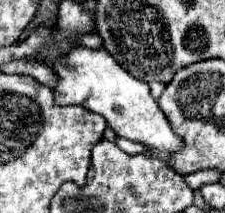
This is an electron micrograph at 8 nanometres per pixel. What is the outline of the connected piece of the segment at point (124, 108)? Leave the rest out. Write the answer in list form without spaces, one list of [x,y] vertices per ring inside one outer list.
[[[77,45],[65,53],[61,61],[51,67],[51,71],[57,75],[57,87],[53,89],[57,105],[79,105],[99,113],[119,137],[127,137],[151,149],[173,153],[183,147],[183,141],[173,133],[165,113],[151,97],[149,85],[129,75],[105,47],[89,49]]]

